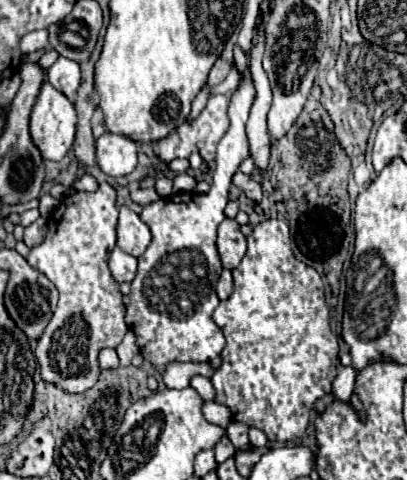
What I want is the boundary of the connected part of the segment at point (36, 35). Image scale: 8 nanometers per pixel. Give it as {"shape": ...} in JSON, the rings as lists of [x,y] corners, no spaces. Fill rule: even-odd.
{"shape":[[[48,30],[28,32],[20,42],[22,52],[34,52],[34,50],[40,50],[40,48],[48,48]]]}

